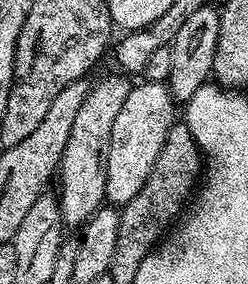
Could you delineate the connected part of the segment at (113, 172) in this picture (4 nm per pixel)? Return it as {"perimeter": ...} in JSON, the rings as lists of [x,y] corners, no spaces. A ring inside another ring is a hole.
{"perimeter":[[[141,80],[133,84],[126,103],[122,103],[122,111],[118,111],[118,119],[114,119],[114,131],[110,135],[104,192],[109,206],[132,205],[134,195],[142,191],[154,167],[154,159],[158,159],[158,151],[162,151],[162,143],[166,143],[166,135],[177,117],[177,102],[173,101],[165,82]]]}

